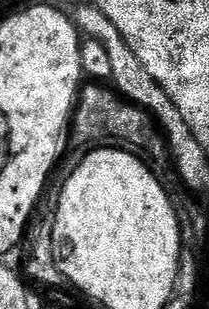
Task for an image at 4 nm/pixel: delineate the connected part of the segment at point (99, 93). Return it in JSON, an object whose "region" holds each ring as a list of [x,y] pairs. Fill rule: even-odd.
{"region":[[[86,84],[81,87],[70,128],[73,145],[78,148],[86,148],[91,144],[105,143],[102,142],[105,138],[115,138],[118,141],[115,143],[125,144],[127,147],[137,148],[139,151],[146,150],[145,157],[147,159],[162,157],[165,159],[168,147],[165,137],[153,117],[142,107],[126,101],[113,89],[110,89],[111,91],[106,89],[110,88],[102,84]],[[89,142],[94,143],[89,144]],[[134,146],[139,146],[139,148]]]}

